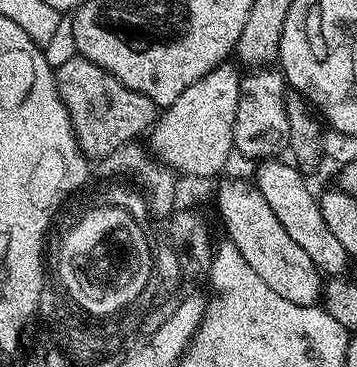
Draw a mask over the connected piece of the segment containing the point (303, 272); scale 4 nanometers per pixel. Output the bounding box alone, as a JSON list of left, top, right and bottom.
[215,179,323,306]

